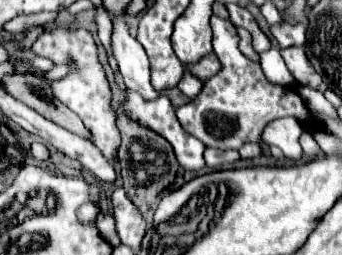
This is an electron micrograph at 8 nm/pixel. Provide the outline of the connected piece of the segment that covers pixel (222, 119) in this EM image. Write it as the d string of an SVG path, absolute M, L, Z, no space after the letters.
M212 16L212 46L222 62L222 70L208 78L204 84L204 90L194 98L194 102L188 102L184 108L176 110L176 116L186 132L196 136L204 146L220 148L220 150L240 150L244 144L254 142L264 152L270 150L270 146L262 140L262 132L270 120L294 116L304 128L316 130L316 118L311 113L302 98L290 90L288 86L270 84L266 76L262 74L260 64L250 62L242 52L238 50L238 32L236 26L230 20Z

